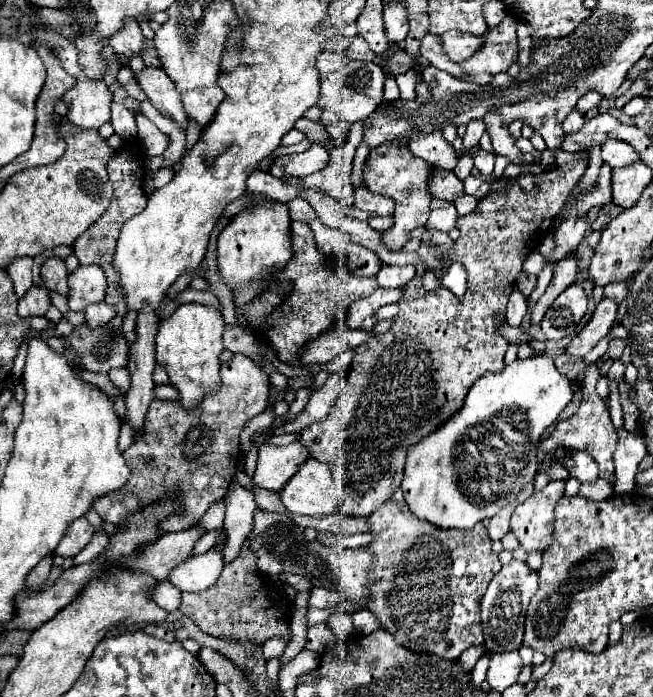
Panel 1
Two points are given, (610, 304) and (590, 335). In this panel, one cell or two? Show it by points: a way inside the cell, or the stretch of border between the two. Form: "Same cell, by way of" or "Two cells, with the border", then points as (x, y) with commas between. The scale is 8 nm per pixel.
Same cell, by way of (604, 321)

